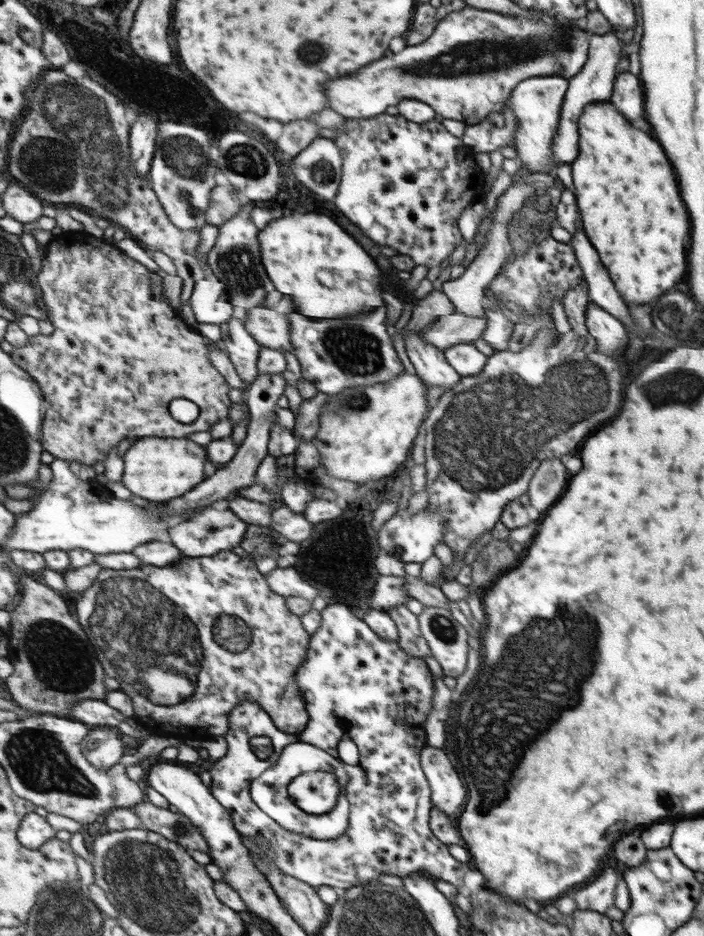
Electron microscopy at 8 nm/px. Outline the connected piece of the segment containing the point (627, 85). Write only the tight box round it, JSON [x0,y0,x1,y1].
[610,72,644,120]

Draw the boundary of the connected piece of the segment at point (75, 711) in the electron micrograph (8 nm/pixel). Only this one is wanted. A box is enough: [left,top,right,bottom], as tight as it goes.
[71,700,125,727]

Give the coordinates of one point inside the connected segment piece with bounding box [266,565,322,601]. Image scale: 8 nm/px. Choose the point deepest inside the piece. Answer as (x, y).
(288, 582)

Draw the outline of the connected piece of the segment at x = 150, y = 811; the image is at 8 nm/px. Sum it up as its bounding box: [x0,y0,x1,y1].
[134,800,210,854]

